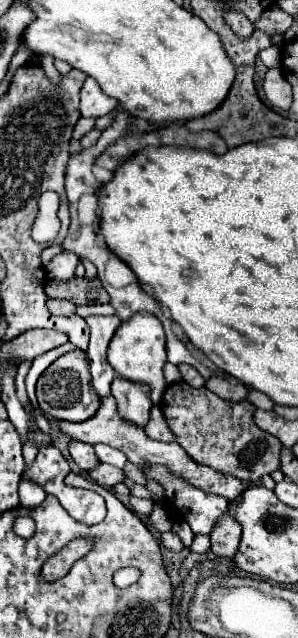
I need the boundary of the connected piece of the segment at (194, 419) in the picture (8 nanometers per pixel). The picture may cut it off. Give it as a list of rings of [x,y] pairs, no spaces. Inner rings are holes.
[[[186,382],[170,384],[162,398],[162,412],[170,430],[176,434],[178,444],[188,456],[218,472],[232,474],[240,480],[256,484],[262,474],[274,472],[280,466],[280,440],[260,430],[254,420],[254,404],[250,400],[228,402],[204,388],[192,388]]]

